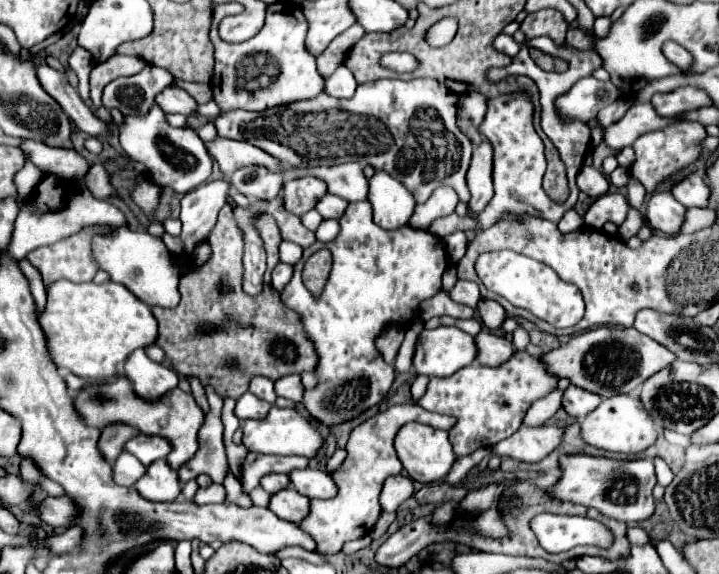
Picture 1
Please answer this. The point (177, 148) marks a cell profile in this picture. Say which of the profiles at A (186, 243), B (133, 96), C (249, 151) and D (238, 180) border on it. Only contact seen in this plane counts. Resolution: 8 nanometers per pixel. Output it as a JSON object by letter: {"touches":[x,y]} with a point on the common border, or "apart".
{"A":{"touches":[195,188]},"B":{"touches":[141,115]},"C":{"touches":[207,151]},"D":"apart"}

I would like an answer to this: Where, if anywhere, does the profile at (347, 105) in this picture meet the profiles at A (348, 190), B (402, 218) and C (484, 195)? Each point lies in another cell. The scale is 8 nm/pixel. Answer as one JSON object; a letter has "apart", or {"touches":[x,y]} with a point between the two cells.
{"A":{"touches":[329,166]},"B":{"touches":[400,182]},"C":{"touches":[465,177]}}

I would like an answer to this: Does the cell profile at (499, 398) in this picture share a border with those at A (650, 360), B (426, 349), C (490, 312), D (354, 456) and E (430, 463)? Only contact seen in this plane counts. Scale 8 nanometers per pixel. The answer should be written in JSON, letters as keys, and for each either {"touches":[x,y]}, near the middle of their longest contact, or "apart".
{"A":{"touches":[548,368]},"B":{"touches":[454,373]},"C":"apart","D":{"touches":[437,412]},"E":{"touches":[453,450]}}

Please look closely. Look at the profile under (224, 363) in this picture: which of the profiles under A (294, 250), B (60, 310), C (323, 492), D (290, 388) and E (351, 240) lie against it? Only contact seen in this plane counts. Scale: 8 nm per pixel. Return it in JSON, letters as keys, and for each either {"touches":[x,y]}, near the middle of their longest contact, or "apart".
{"A":{"touches":[278,251]},"B":{"touches":[157,324]},"C":"apart","D":{"touches":[286,374]},"E":{"touches":[303,327]}}

